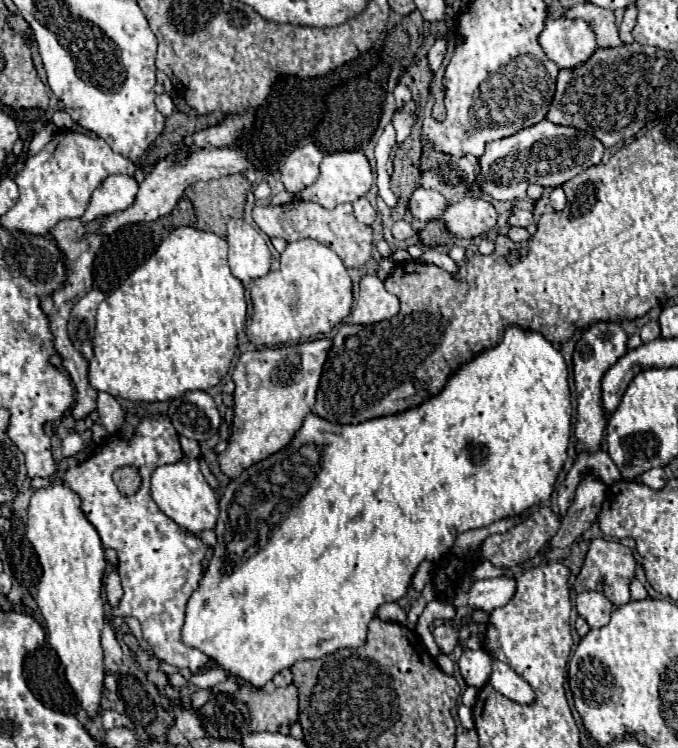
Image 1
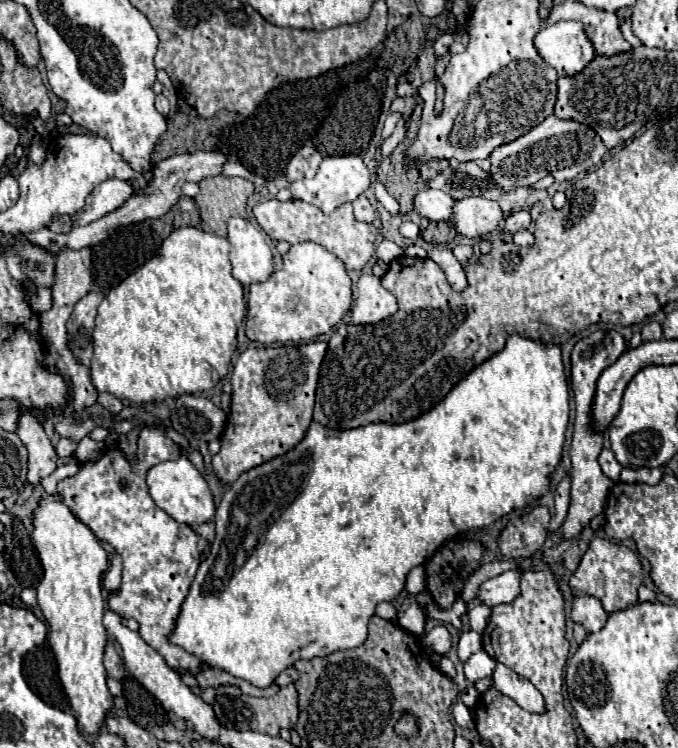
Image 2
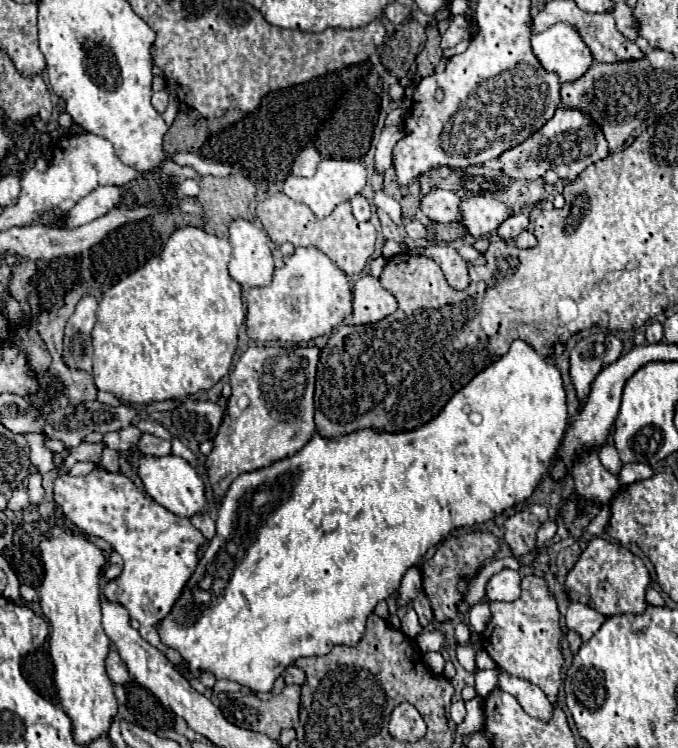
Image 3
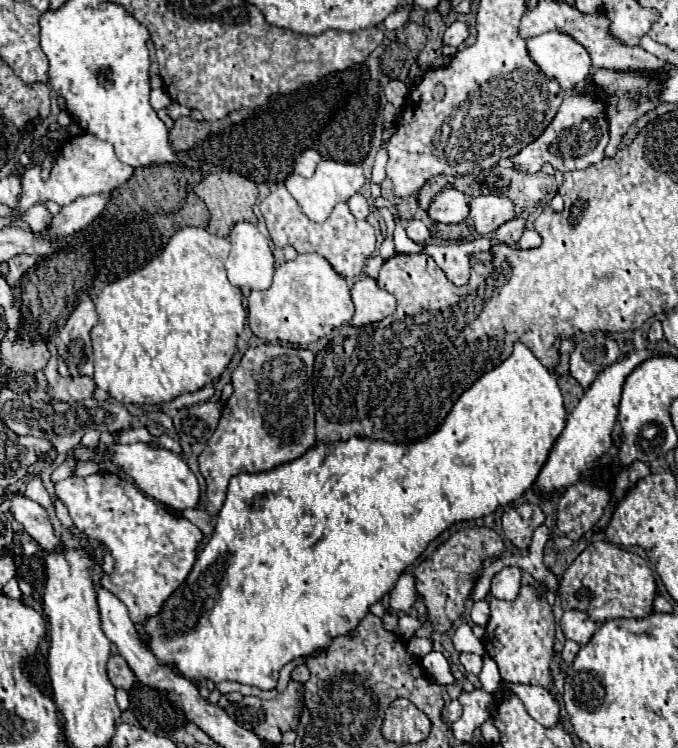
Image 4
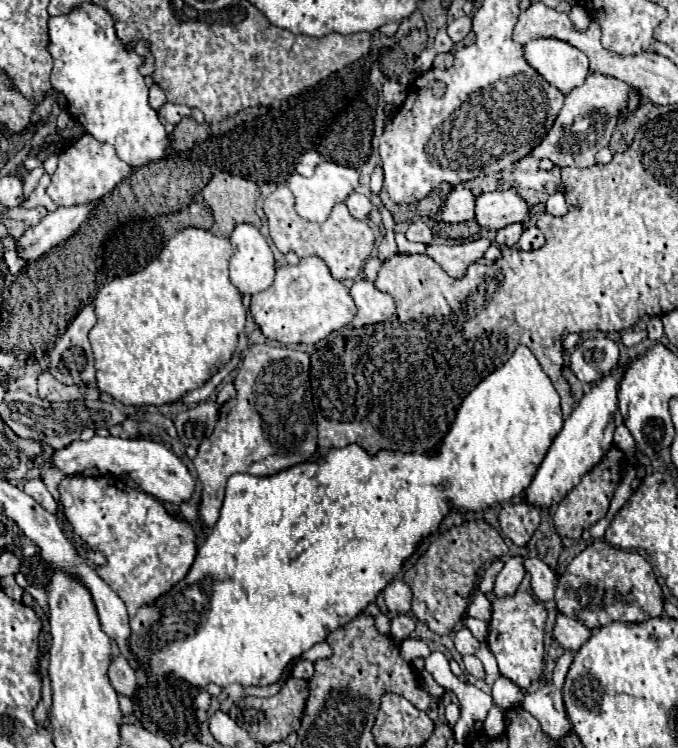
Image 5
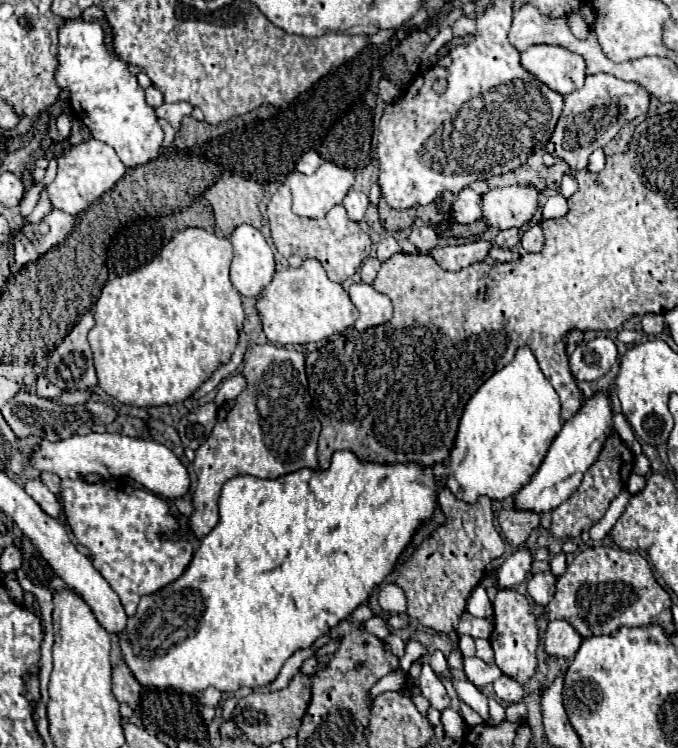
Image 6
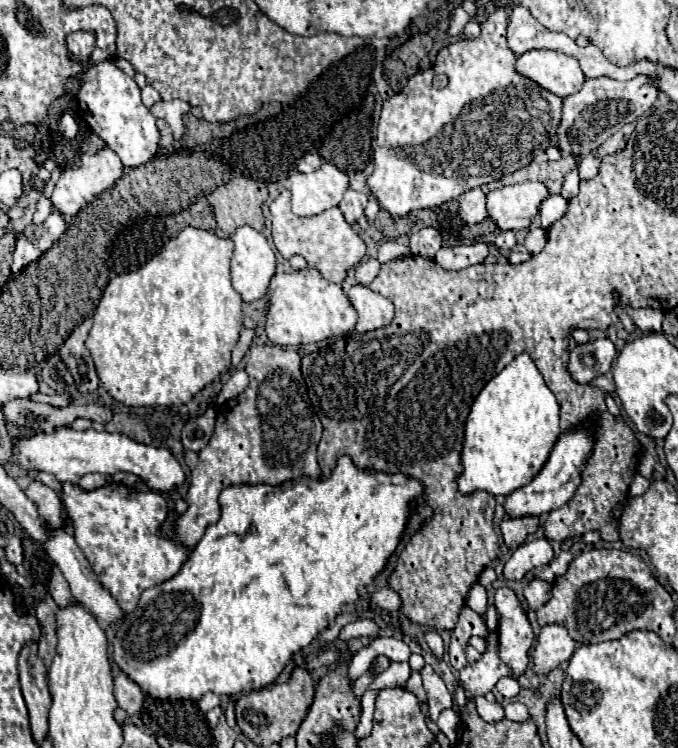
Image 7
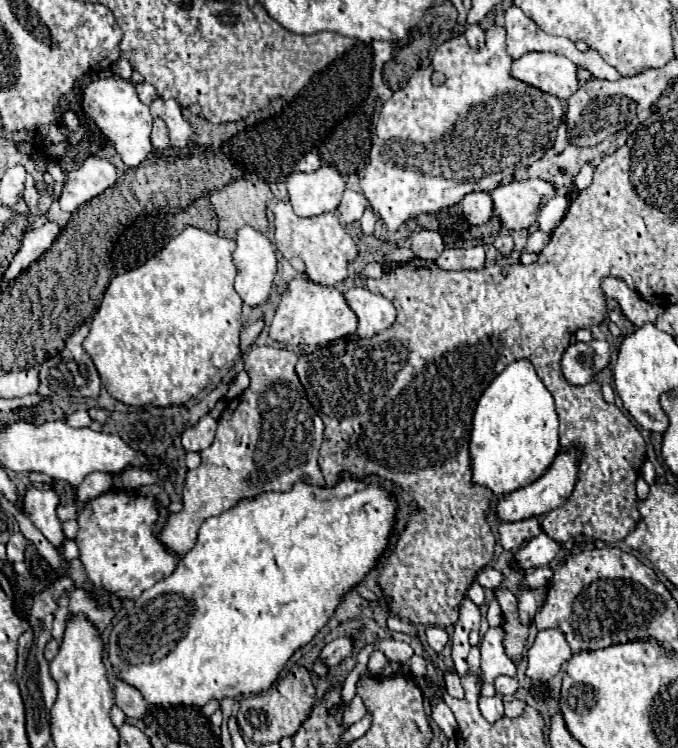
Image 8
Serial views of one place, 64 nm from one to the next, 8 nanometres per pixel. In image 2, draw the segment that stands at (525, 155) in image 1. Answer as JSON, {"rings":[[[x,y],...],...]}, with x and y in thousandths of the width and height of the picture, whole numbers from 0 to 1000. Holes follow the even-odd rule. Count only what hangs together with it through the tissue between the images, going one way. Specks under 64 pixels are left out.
{"rings":[[[814,152],[799,166],[785,171],[779,179],[767,182],[752,193],[740,193],[737,198],[732,198],[723,209],[726,217],[723,233],[743,257],[761,249],[785,249],[811,230],[823,243],[832,243],[832,241],[847,241],[855,233],[864,233],[870,225],[882,222],[894,203],[897,198],[891,195],[885,182],[873,176],[873,171],[850,160],[826,160],[823,155]]]}

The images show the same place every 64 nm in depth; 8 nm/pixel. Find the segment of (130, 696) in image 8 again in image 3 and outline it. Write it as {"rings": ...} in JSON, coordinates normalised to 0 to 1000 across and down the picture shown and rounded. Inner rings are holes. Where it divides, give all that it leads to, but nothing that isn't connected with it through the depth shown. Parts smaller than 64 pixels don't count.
{"rings":[[[162,872],[159,880],[156,880],[156,898],[162,904],[162,909],[168,914],[189,914],[195,906],[192,906],[192,898],[183,888],[183,882],[174,877],[174,872]]]}

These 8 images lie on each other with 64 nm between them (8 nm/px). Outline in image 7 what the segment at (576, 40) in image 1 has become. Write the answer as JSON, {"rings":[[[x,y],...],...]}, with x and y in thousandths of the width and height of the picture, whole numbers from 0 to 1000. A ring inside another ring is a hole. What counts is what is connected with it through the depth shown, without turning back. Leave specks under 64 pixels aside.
{"rings":[[[782,67],[770,72],[761,80],[761,96],[826,131],[853,123],[861,112],[855,86],[844,75],[817,67]]]}

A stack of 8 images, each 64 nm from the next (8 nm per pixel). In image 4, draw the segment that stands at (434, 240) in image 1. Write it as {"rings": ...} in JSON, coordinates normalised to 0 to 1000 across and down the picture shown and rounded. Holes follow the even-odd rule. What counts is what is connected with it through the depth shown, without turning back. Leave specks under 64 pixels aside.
{"rings":[[[690,295],[676,297],[676,299],[640,299],[637,305],[637,316],[652,321],[684,321],[698,310],[699,305]]]}

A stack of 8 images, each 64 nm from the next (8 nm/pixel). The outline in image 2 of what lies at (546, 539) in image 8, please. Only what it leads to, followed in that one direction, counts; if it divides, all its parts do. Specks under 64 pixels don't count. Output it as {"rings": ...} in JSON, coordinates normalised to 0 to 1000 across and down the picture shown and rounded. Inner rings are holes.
{"rings":[[[749,762],[737,770],[729,770],[717,775],[708,783],[705,802],[714,805],[717,810],[732,810],[732,807],[749,807],[767,794],[767,765],[764,762]]]}

